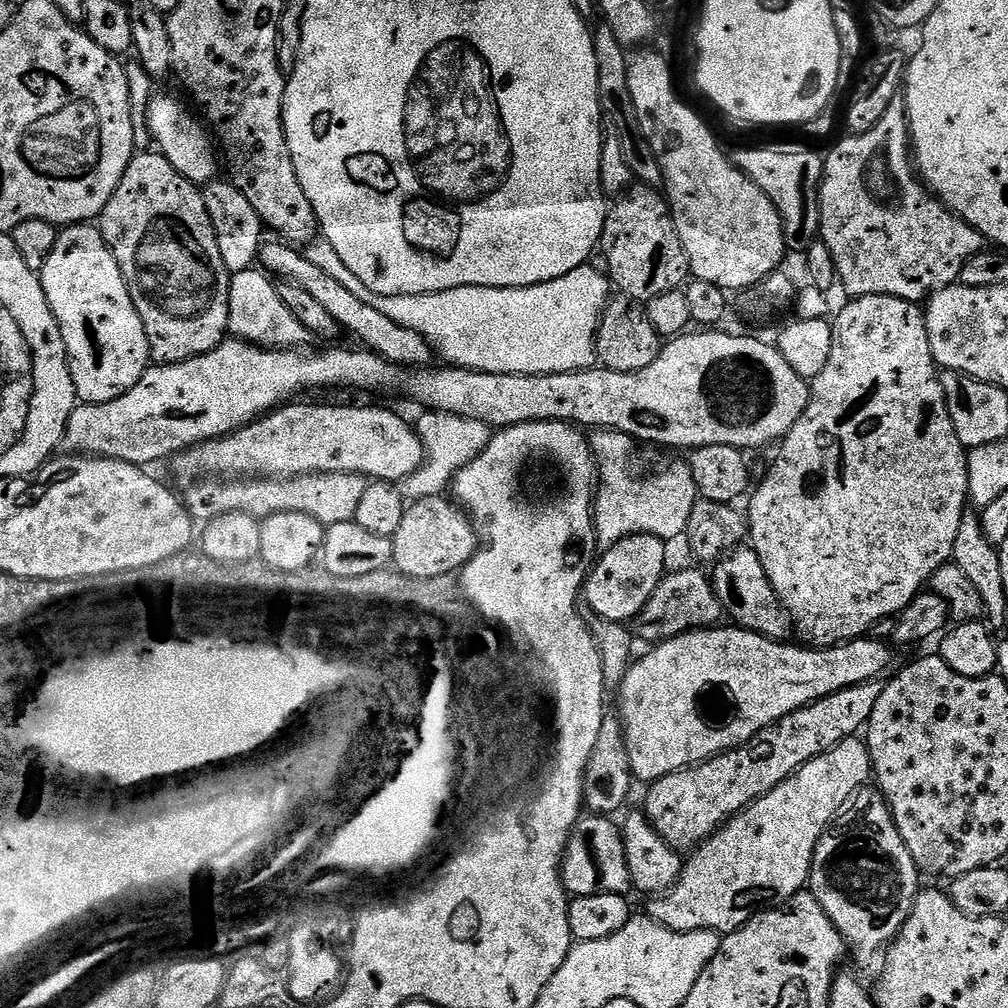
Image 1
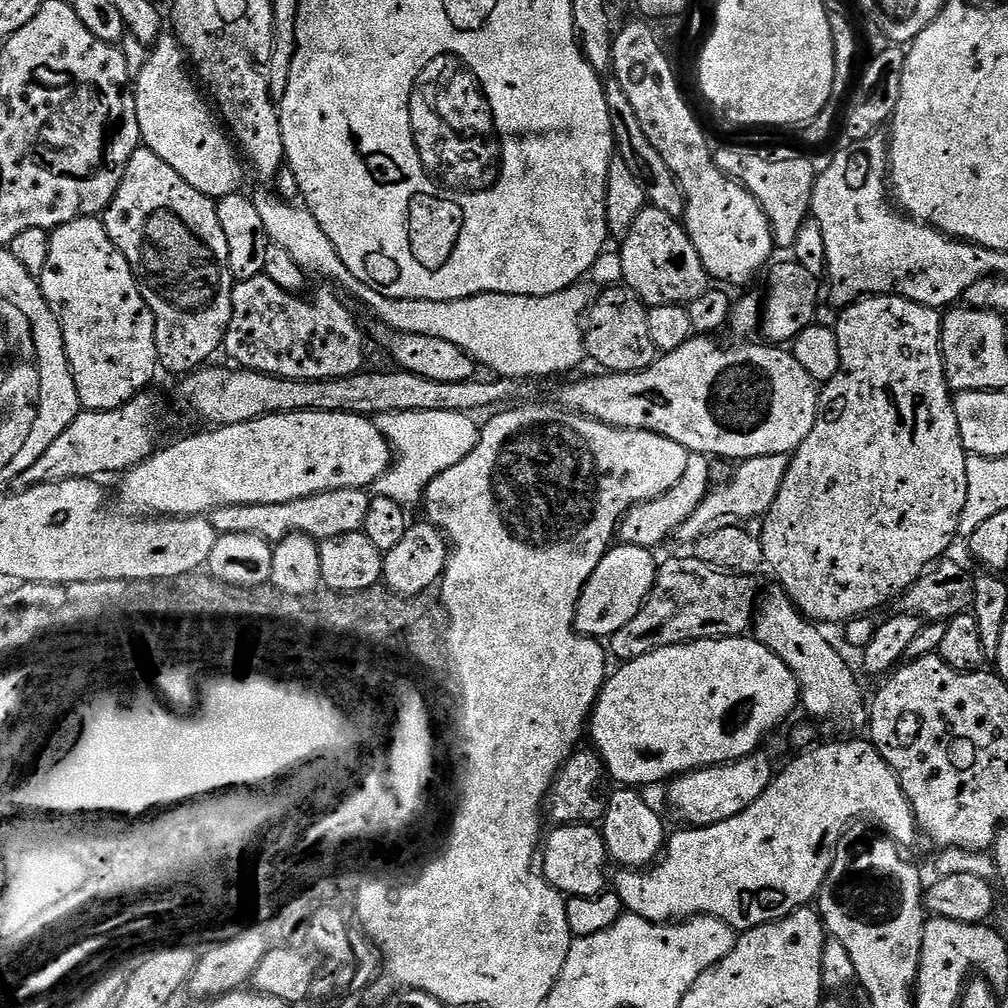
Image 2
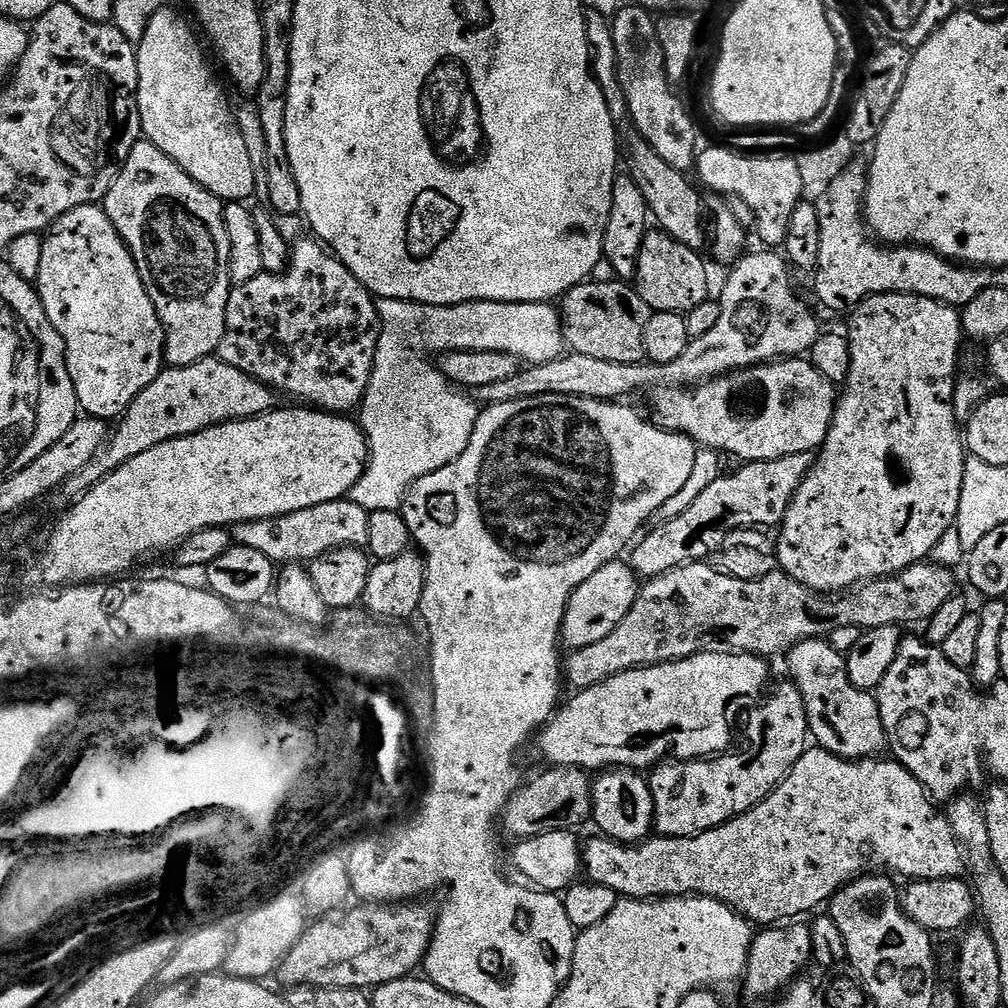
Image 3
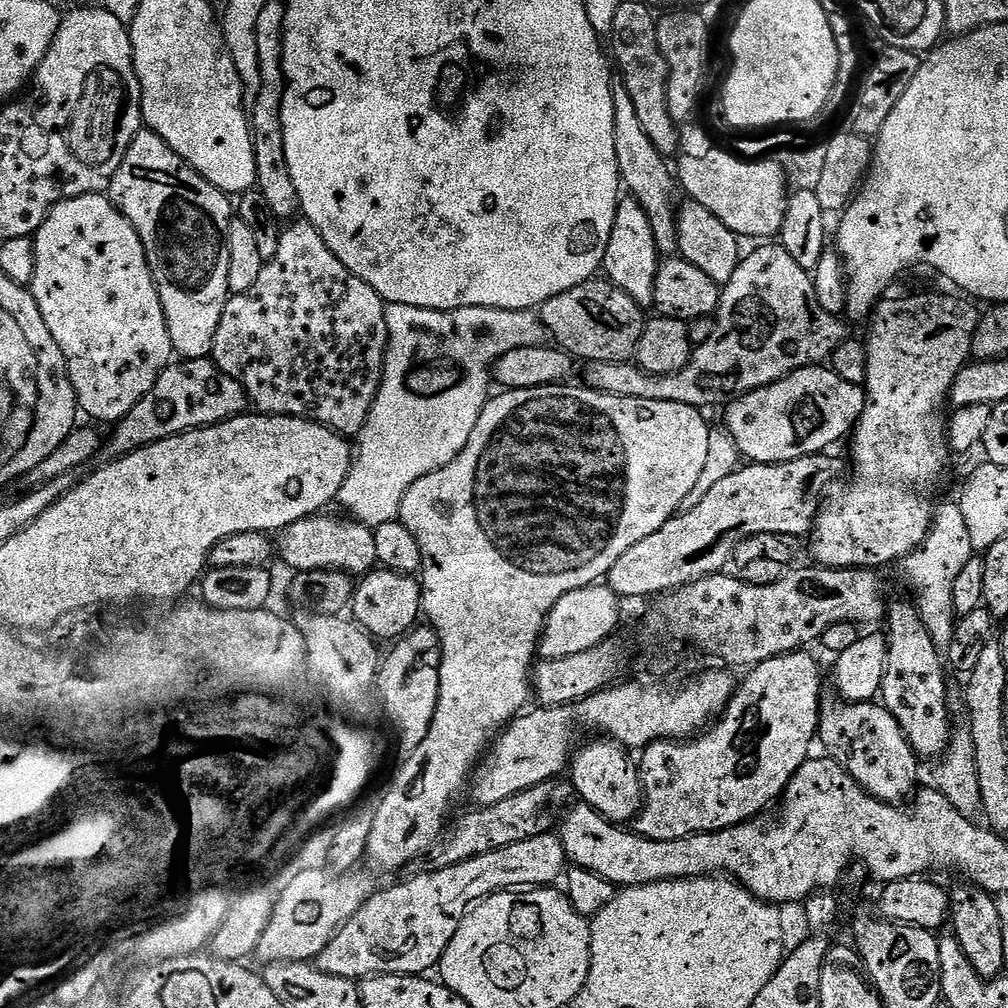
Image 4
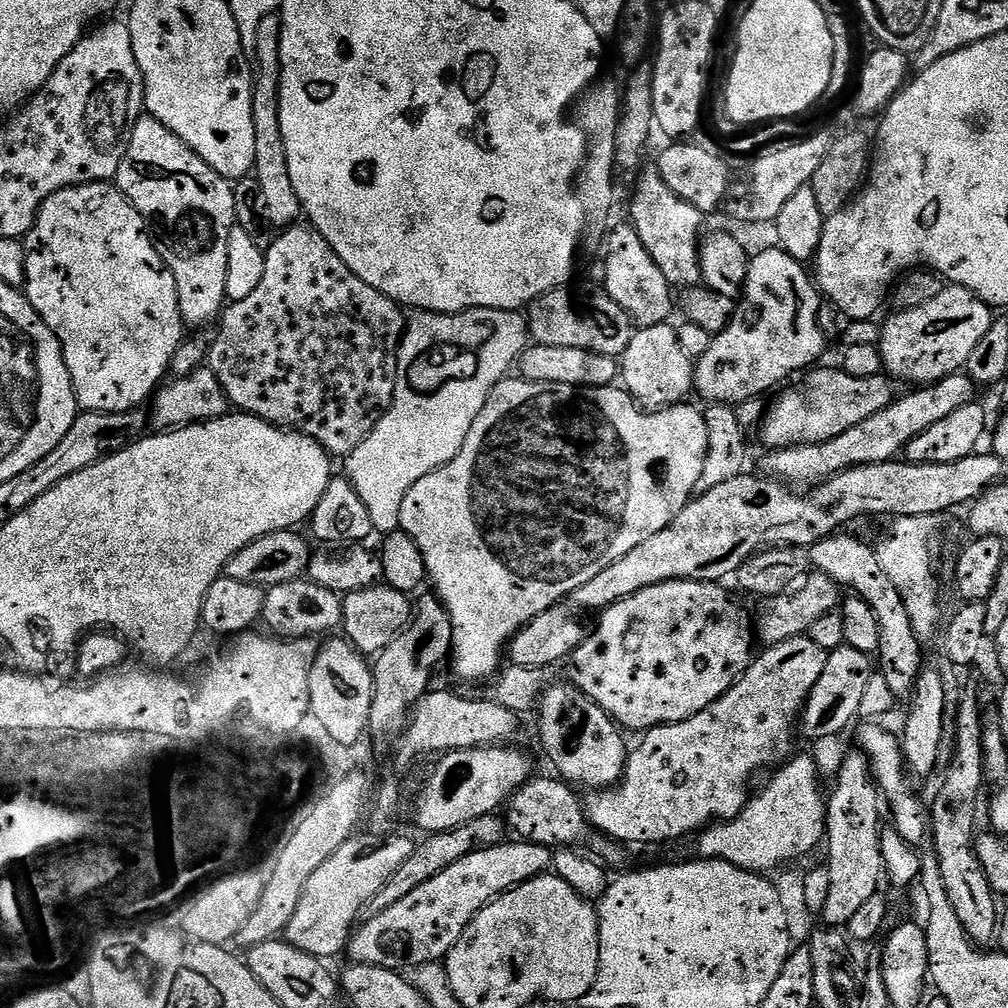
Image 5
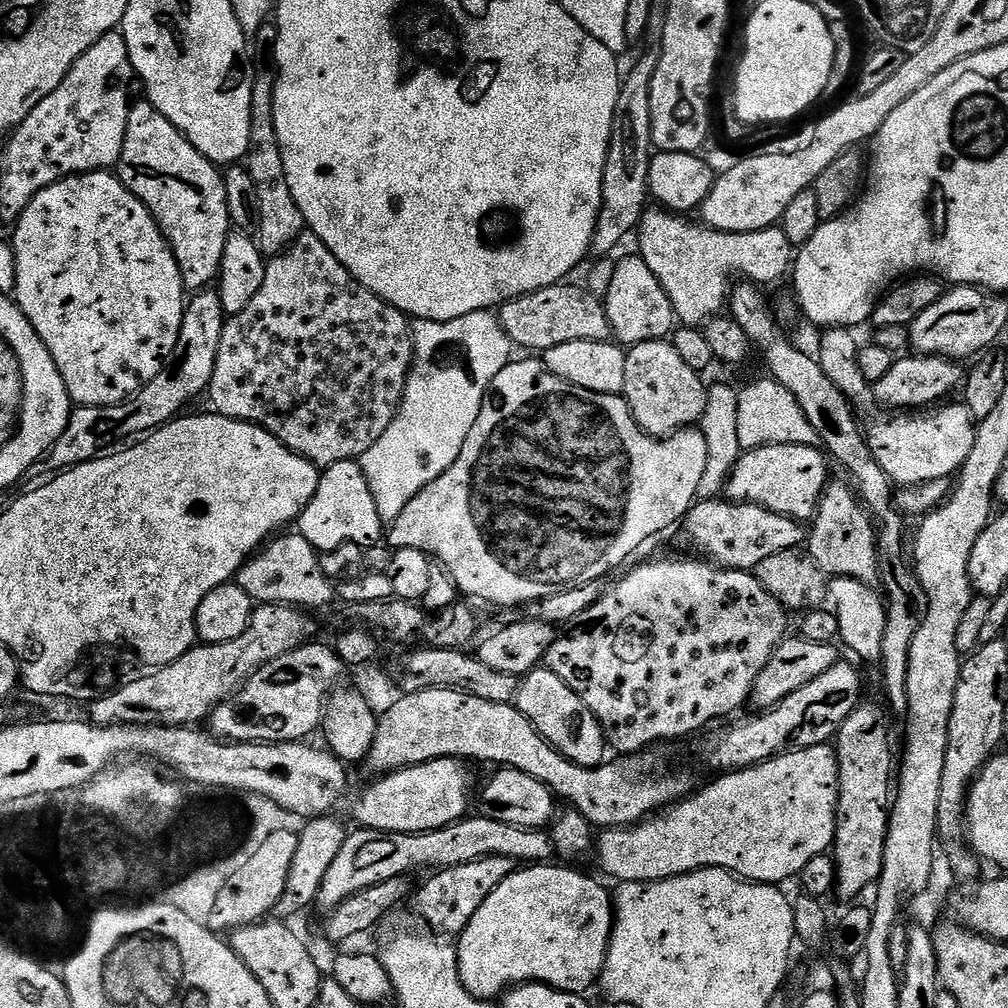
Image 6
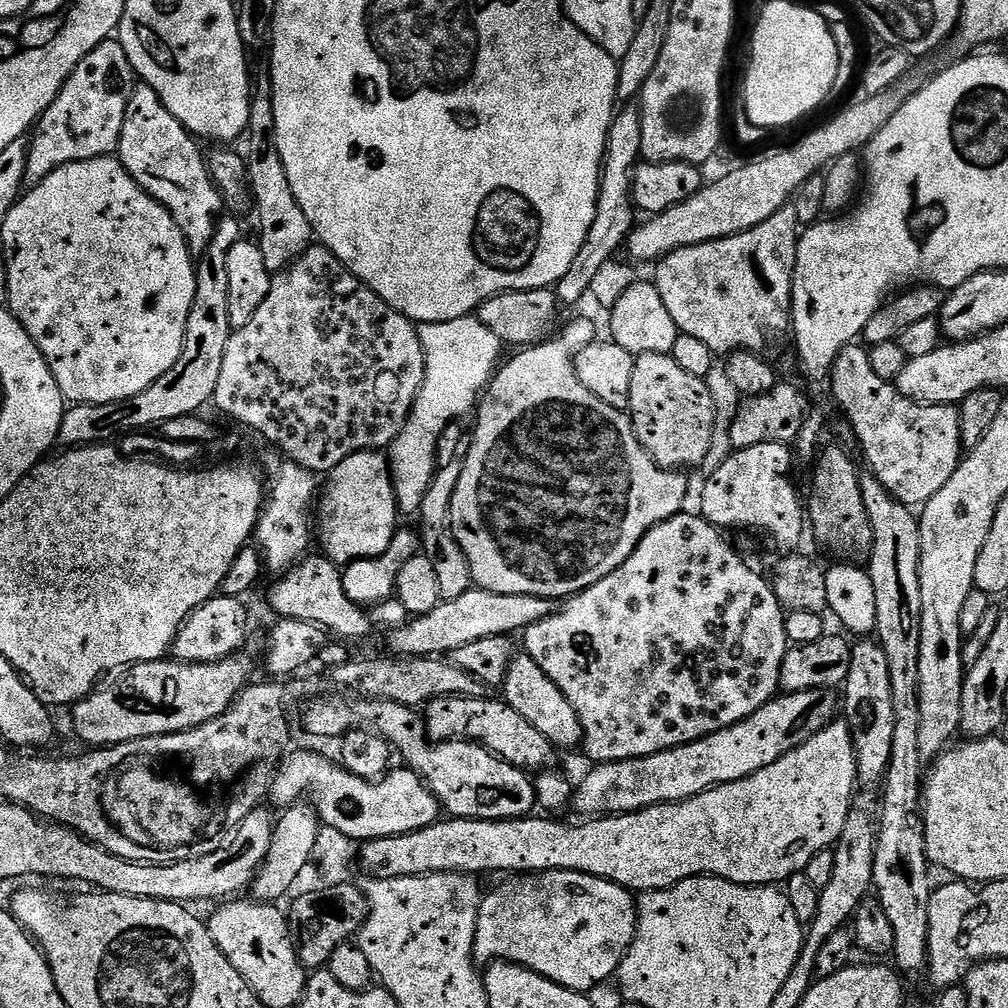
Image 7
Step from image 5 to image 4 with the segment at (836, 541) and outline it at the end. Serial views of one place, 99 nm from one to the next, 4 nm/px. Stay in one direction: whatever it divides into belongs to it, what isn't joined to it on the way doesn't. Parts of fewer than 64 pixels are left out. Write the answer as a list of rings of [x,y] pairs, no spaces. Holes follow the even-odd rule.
[[[896,600],[887,605],[886,608],[886,639],[888,642],[888,661],[886,662],[886,674],[880,687],[883,707],[888,709],[888,713],[900,724],[904,736],[908,739],[908,744],[917,757],[933,756],[939,758],[943,756],[948,748],[948,737],[952,735],[954,727],[953,721],[948,721],[948,680],[944,677],[946,664],[942,659],[941,649],[934,646],[930,638],[930,630],[926,630],[926,622],[922,622],[920,611],[915,603],[904,600]]]

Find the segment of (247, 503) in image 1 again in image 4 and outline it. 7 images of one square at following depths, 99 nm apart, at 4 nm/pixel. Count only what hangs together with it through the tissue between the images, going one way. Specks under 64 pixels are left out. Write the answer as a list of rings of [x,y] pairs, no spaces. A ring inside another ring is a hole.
[[[329,514],[307,516],[290,526],[286,526],[279,533],[278,556],[284,559],[284,564],[298,572],[344,572],[353,578],[363,578],[377,567],[378,550],[374,547],[374,531],[360,523],[359,520],[344,518],[344,521],[335,520]]]

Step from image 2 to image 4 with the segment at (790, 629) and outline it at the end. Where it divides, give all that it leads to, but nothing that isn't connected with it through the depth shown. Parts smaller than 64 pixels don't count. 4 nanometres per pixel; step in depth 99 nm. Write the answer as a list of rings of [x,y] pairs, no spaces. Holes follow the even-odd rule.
[[[825,695],[820,701],[818,740],[821,745],[824,743],[828,751],[825,753],[837,760],[875,800],[895,805],[904,802],[900,800],[907,801],[918,788],[918,757],[898,721],[879,703],[849,704],[847,700],[832,696]]]

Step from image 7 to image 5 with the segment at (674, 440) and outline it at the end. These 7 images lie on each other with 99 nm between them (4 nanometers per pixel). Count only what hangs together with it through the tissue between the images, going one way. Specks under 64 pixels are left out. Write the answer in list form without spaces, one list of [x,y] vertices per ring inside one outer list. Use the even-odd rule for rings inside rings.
[[[665,322],[649,328],[636,328],[622,357],[623,387],[645,410],[671,408],[674,404],[685,403],[694,392],[694,362],[682,350],[676,328],[670,325]]]

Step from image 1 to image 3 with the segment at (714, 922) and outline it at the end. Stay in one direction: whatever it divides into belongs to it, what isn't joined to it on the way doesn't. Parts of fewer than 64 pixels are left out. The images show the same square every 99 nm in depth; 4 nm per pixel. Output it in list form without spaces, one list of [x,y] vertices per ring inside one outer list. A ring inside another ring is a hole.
[[[812,746],[808,751],[794,762],[794,766],[786,774],[786,778],[779,784],[773,792],[765,798],[758,806],[754,806],[746,814],[718,826],[714,830],[706,830],[697,836],[661,836],[653,835],[651,838],[641,840],[638,844],[619,844],[616,840],[609,840],[607,836],[597,835],[597,840],[585,843],[582,848],[582,868],[587,879],[593,884],[610,886],[621,897],[629,900],[651,900],[653,898],[667,898],[670,896],[709,896],[715,900],[722,901],[726,906],[744,917],[753,926],[776,926],[781,922],[791,921],[793,918],[800,918],[803,912],[815,913],[819,904],[827,905],[832,896],[839,888],[849,883],[848,872],[859,873],[860,860],[856,855],[863,848],[872,848],[872,856],[880,864],[885,864],[889,868],[889,873],[897,877],[908,876],[909,881],[914,880],[955,880],[963,877],[966,872],[966,856],[962,851],[956,835],[948,825],[948,817],[943,811],[936,808],[931,796],[925,792],[922,782],[910,774],[897,760],[891,758],[873,758],[870,760],[844,760],[840,756],[830,754],[822,747]]]

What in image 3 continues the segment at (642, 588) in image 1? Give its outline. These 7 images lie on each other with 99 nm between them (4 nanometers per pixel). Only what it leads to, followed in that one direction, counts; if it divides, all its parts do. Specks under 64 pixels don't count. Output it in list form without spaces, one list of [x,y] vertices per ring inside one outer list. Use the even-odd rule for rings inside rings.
[[[617,558],[610,561],[602,570],[590,574],[578,590],[572,592],[568,599],[568,609],[564,615],[564,625],[560,628],[563,647],[568,650],[594,646],[594,642],[602,642],[626,614],[630,614],[630,606],[634,606],[636,595],[640,593],[642,584],[631,563]]]

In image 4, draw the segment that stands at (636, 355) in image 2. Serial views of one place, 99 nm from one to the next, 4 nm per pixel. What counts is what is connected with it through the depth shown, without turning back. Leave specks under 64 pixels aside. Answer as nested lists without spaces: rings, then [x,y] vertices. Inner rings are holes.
[[[593,278],[574,290],[566,290],[566,294],[558,294],[558,298],[550,298],[540,305],[538,315],[547,335],[551,339],[553,336],[569,356],[593,364],[631,361],[646,323],[645,309],[604,278]]]

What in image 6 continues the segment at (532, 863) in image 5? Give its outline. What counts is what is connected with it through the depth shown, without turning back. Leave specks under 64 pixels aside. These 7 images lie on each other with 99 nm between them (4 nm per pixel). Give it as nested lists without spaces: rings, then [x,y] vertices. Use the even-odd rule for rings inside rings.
[[[501,856],[478,858],[474,862],[459,864],[453,868],[442,868],[431,873],[432,876],[416,892],[416,912],[433,928],[431,931],[445,932],[448,938],[459,937],[474,914],[485,907],[488,895],[495,893],[505,880],[513,875],[514,862]]]

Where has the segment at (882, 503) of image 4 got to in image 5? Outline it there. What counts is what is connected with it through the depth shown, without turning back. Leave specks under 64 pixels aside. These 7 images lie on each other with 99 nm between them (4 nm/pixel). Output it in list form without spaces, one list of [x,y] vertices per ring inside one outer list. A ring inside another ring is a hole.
[[[955,286],[941,287],[938,298],[930,298],[930,302],[922,302],[922,306],[905,308],[892,315],[896,316],[883,321],[878,345],[884,363],[883,371],[893,381],[905,380],[912,384],[908,386],[927,386],[947,376],[957,375],[967,365],[970,354],[974,354],[974,346],[982,342],[982,337],[986,330],[990,330],[994,319],[994,312],[989,304],[979,300],[970,290]]]

